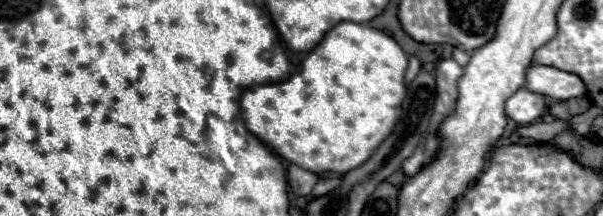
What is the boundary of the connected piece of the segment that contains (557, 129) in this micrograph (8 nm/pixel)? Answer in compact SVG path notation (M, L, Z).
M557 119L557 121L553 121L553 123L535 121L535 123L531 123L531 125L521 127L521 129L519 129L519 135L531 137L531 139L535 139L537 143L549 143L549 141L551 141L557 133L561 133L565 127L567 127L567 123L561 121L561 119Z

